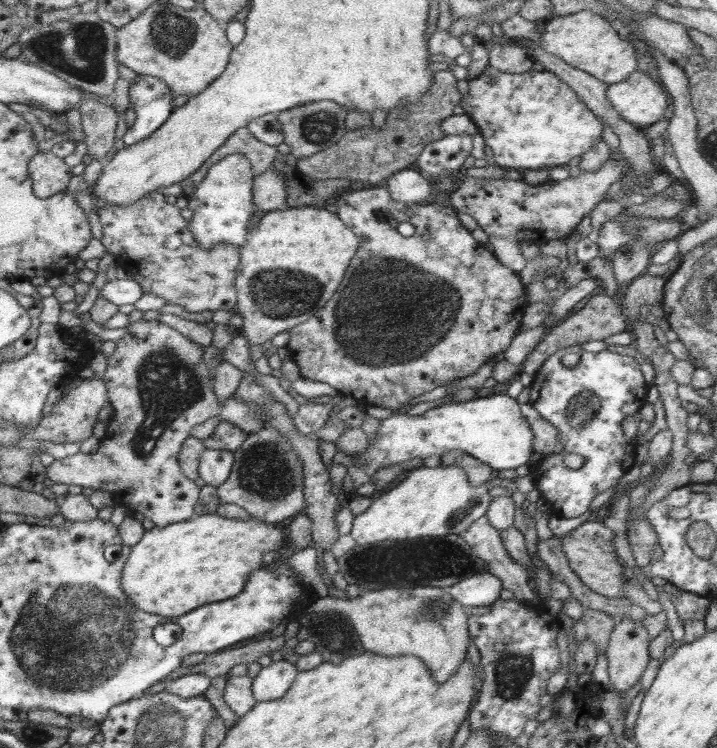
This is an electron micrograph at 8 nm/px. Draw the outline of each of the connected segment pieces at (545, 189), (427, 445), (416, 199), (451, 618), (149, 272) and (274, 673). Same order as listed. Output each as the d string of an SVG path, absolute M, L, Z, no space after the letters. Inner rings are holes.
M610 156L596 172L581 172L561 182L548 180L537 186L529 186L522 180L488 179L461 176L458 190L452 192L450 205L456 213L466 213L474 219L480 229L488 235L494 247L496 259L519 274L524 270L520 246L522 241L541 245L551 239L564 240L576 231L583 218L604 199L614 182L630 168L628 160Z
M494 394L488 397L476 396L474 399L464 402L446 402L419 415L409 415L405 411L393 412L387 418L380 419L378 430L372 441L368 443L368 449L362 453L353 455L354 461L362 465L369 475L390 464L402 464L412 458L428 458L428 456L442 456L450 450L462 450L472 455L476 460L488 464L496 471L503 469L518 469L528 467L528 461L534 453L532 450L532 430L528 422L524 420L520 406L516 399L506 394Z
M415 167L399 170L384 181L389 196L401 204L423 205L432 193L431 183Z
M386 587L356 598L316 596L304 612L334 611L350 618L366 650L382 656L414 654L434 672L438 682L446 682L466 658L469 642L468 615L464 607L440 587Z
M161 190L146 194L131 206L107 204L98 212L104 234L101 244L116 257L116 266L122 267L144 292L160 296L168 304L178 304L192 313L234 309L238 246L221 243L211 250L200 249L180 211L167 202Z
M286 658L272 661L270 666L262 667L258 676L252 679L254 699L257 702L282 699L295 682L298 674L299 669Z

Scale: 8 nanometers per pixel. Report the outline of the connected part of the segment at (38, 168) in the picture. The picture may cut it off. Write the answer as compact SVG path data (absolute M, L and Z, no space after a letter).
M42 150L28 161L33 194L37 198L50 198L67 190L71 167L51 150Z

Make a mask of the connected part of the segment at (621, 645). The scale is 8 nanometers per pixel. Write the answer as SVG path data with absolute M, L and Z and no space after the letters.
M622 618L616 621L609 639L605 654L608 659L611 688L618 694L624 695L628 689L638 685L642 679L643 672L651 659L649 653L651 638L641 621L634 622L632 618Z

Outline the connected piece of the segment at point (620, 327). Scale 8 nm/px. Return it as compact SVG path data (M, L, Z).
M596 291L592 294L591 300L584 304L584 307L578 310L574 315L565 317L557 326L548 329L544 336L541 338L541 342L536 345L536 348L528 354L526 360L519 367L519 372L529 374L533 376L540 366L545 364L545 361L549 356L552 356L557 350L566 348L572 345L582 345L591 341L604 341L604 338L625 332L629 330L627 325L627 318L625 314L620 311L618 305L614 301L614 298Z

